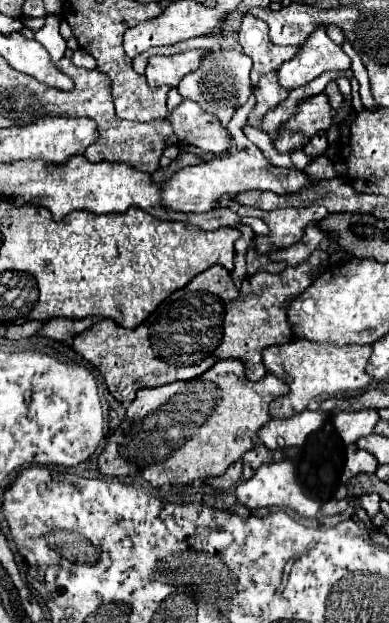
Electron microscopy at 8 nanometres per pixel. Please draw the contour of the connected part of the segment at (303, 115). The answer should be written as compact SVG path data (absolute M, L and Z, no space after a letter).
M316 94L304 100L298 108L298 112L284 124L288 130L302 130L306 136L314 136L320 130L330 128L332 122L332 106L328 100L328 94Z

